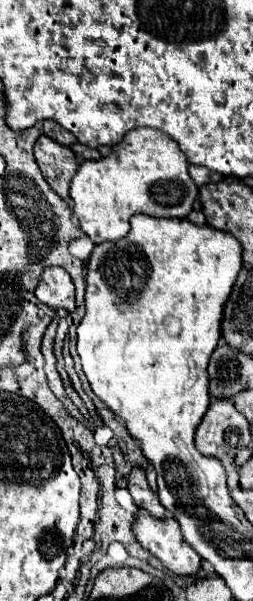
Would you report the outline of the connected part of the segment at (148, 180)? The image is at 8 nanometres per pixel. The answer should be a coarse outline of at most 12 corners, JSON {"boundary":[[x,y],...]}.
{"boundary":[[133,129],[83,161],[69,195],[95,245],[129,217],[187,217],[197,185],[173,139]]}

